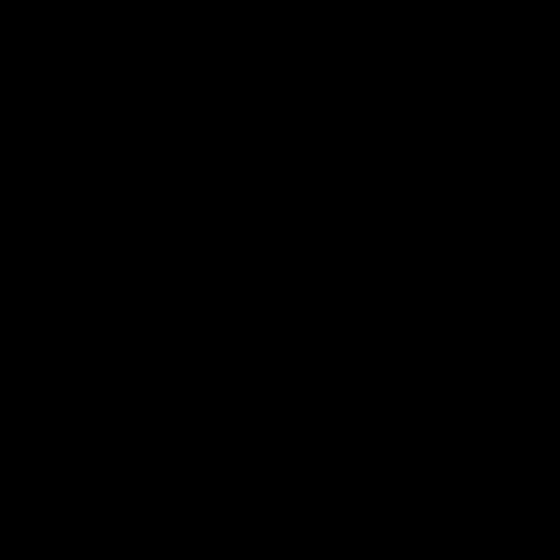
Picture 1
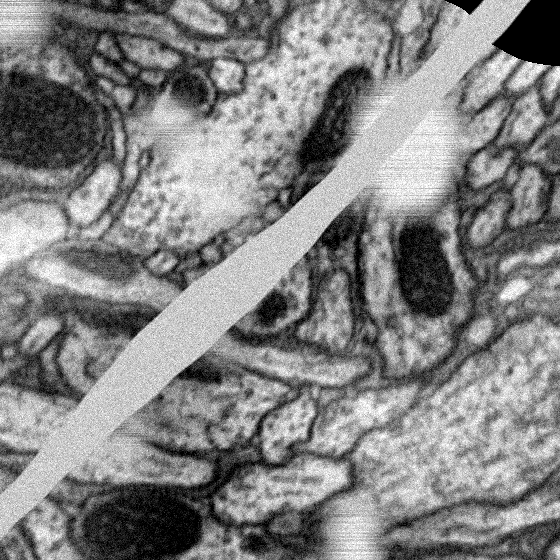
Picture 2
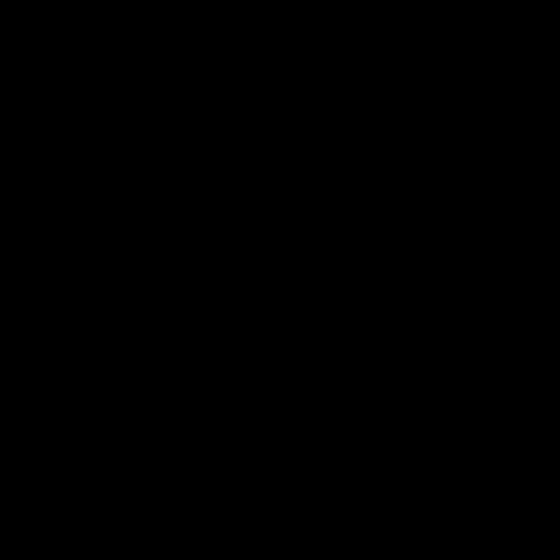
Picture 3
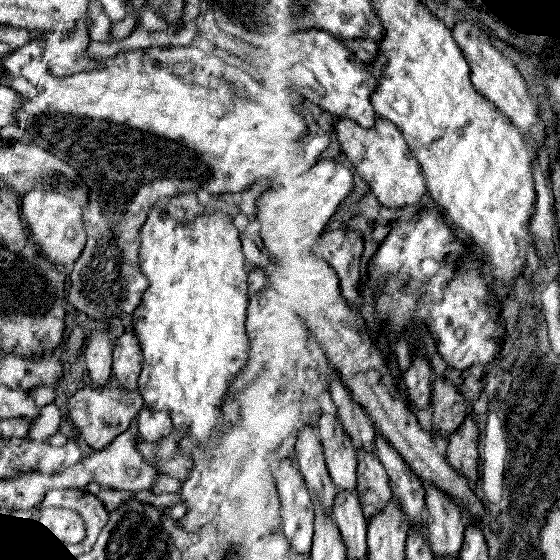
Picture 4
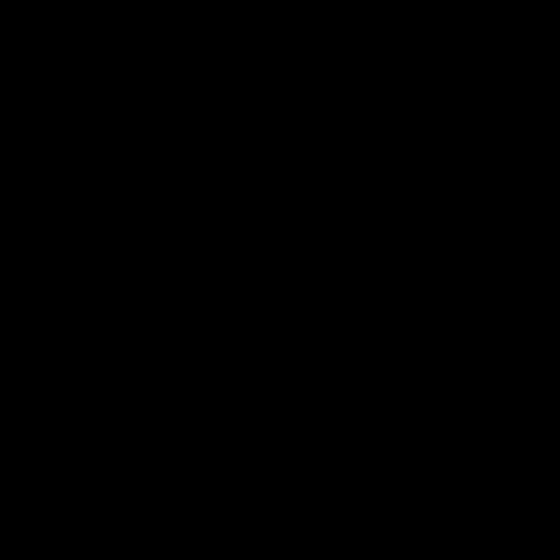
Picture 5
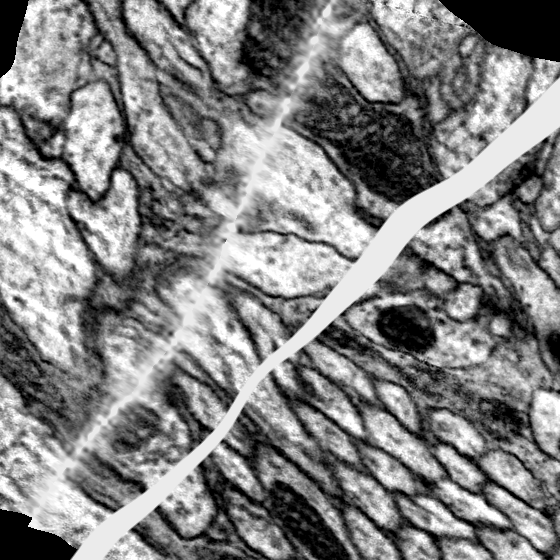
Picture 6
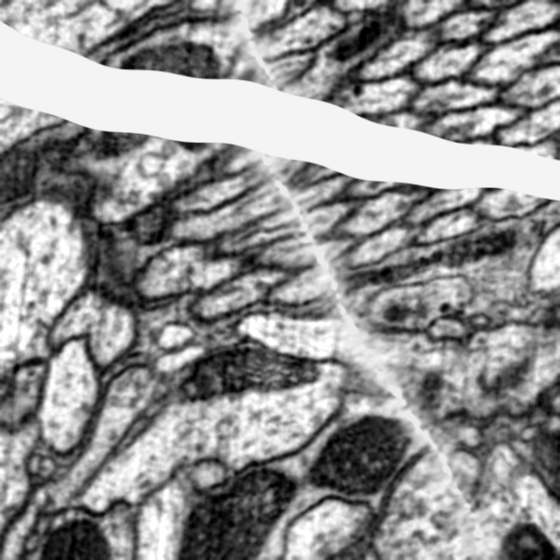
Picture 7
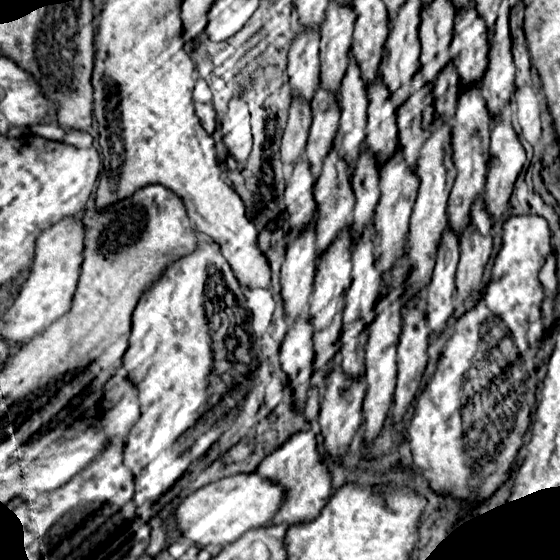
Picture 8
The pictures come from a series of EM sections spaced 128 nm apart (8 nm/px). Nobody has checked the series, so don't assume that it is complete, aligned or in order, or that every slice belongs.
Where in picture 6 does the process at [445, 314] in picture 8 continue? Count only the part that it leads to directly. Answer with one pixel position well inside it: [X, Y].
[235, 468]

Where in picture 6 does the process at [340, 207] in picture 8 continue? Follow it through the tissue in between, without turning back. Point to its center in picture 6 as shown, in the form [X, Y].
[384, 430]

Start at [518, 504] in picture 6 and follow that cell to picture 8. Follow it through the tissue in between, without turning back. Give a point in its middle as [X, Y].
[335, 39]

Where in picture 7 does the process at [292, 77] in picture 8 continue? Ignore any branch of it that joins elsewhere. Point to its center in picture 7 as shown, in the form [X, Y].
[514, 200]

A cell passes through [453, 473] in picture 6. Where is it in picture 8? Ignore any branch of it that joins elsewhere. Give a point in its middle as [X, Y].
[325, 116]

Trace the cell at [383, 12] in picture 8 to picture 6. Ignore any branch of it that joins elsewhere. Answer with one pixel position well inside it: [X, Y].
[512, 551]

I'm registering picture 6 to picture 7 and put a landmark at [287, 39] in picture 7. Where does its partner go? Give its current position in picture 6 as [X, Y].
[221, 489]

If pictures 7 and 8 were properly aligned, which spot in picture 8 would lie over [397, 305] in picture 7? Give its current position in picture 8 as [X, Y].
[240, 158]

